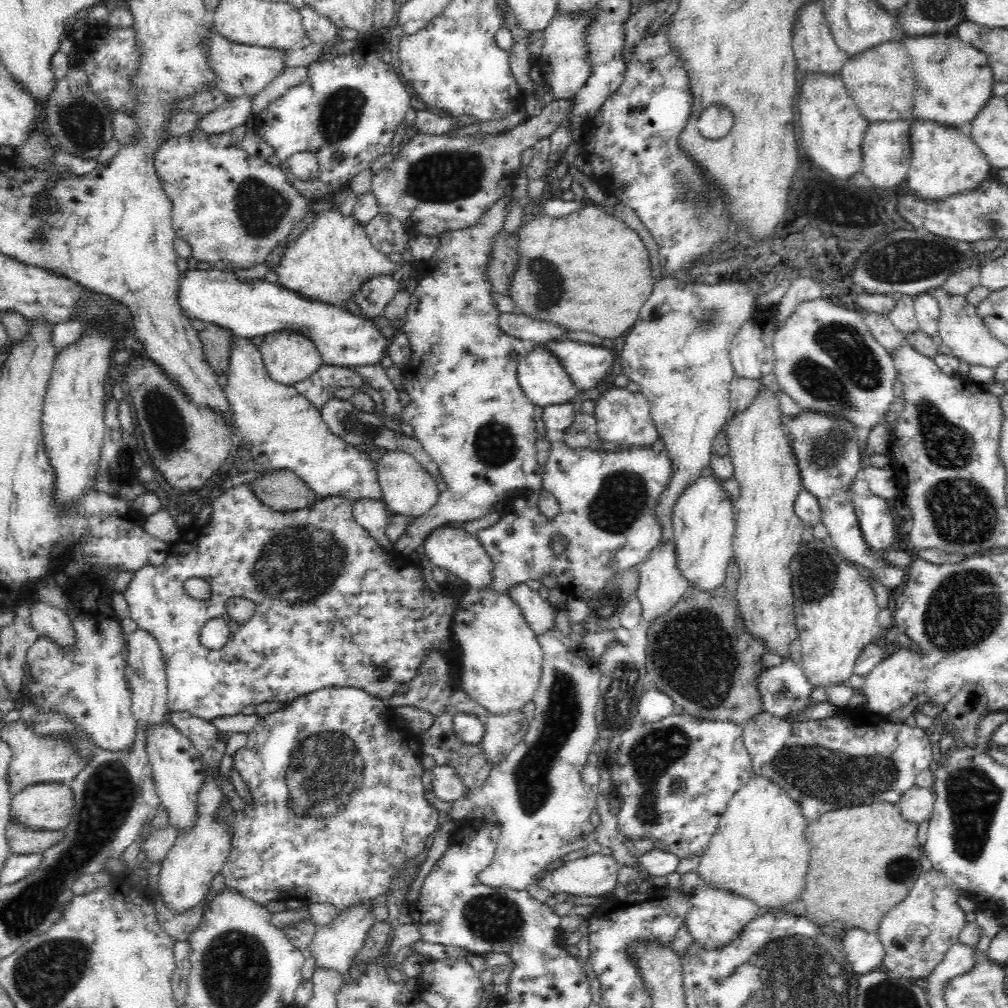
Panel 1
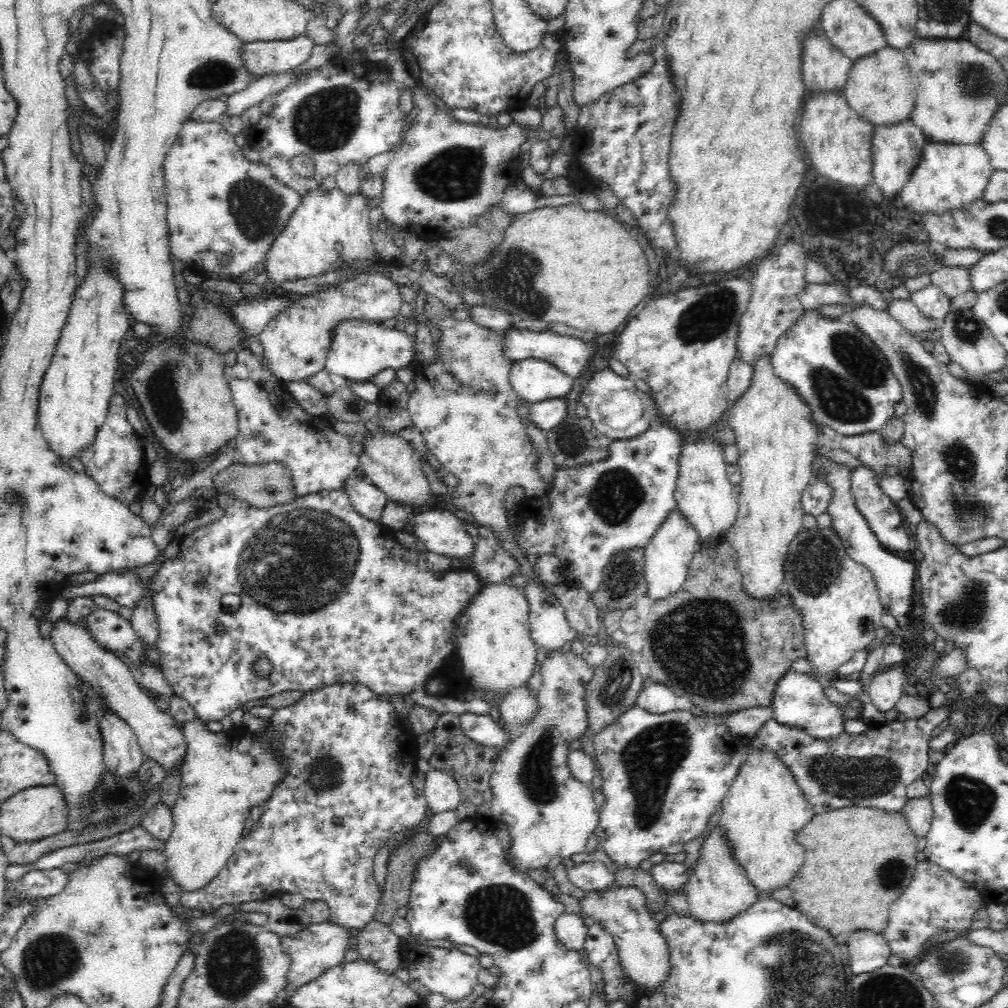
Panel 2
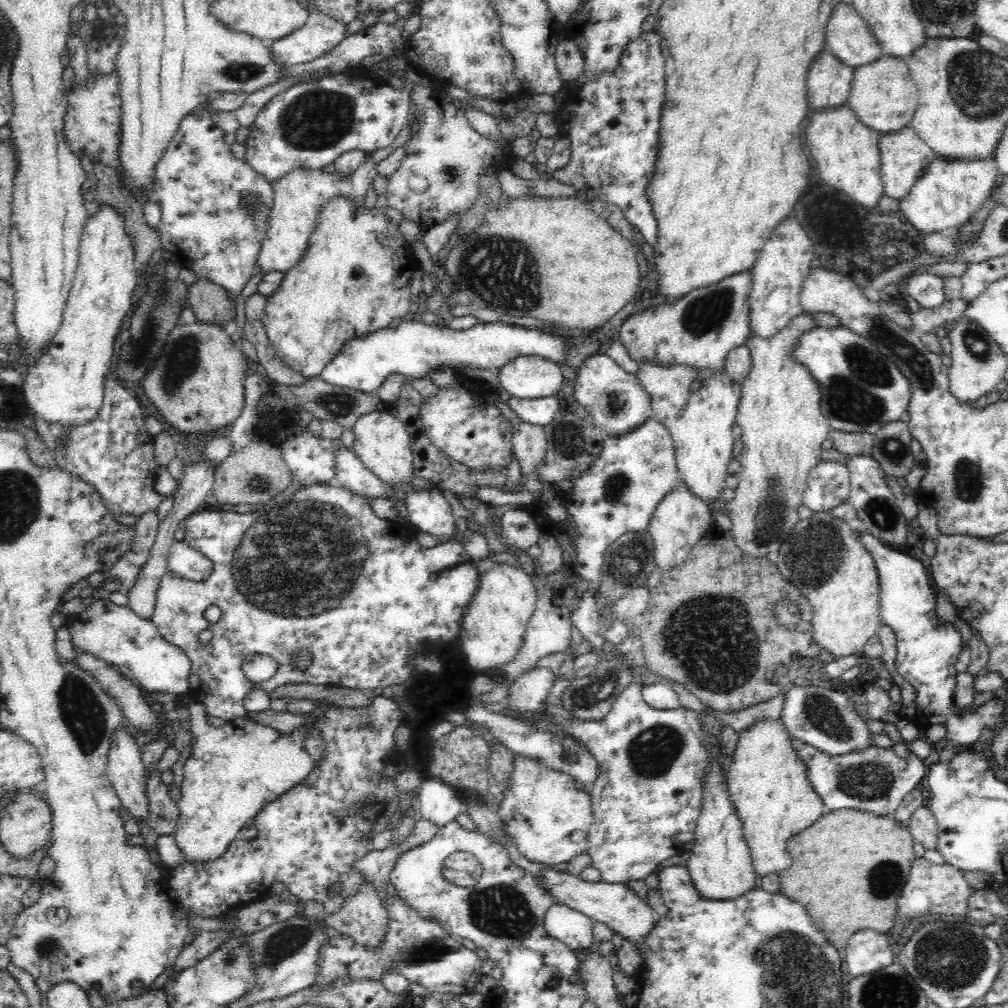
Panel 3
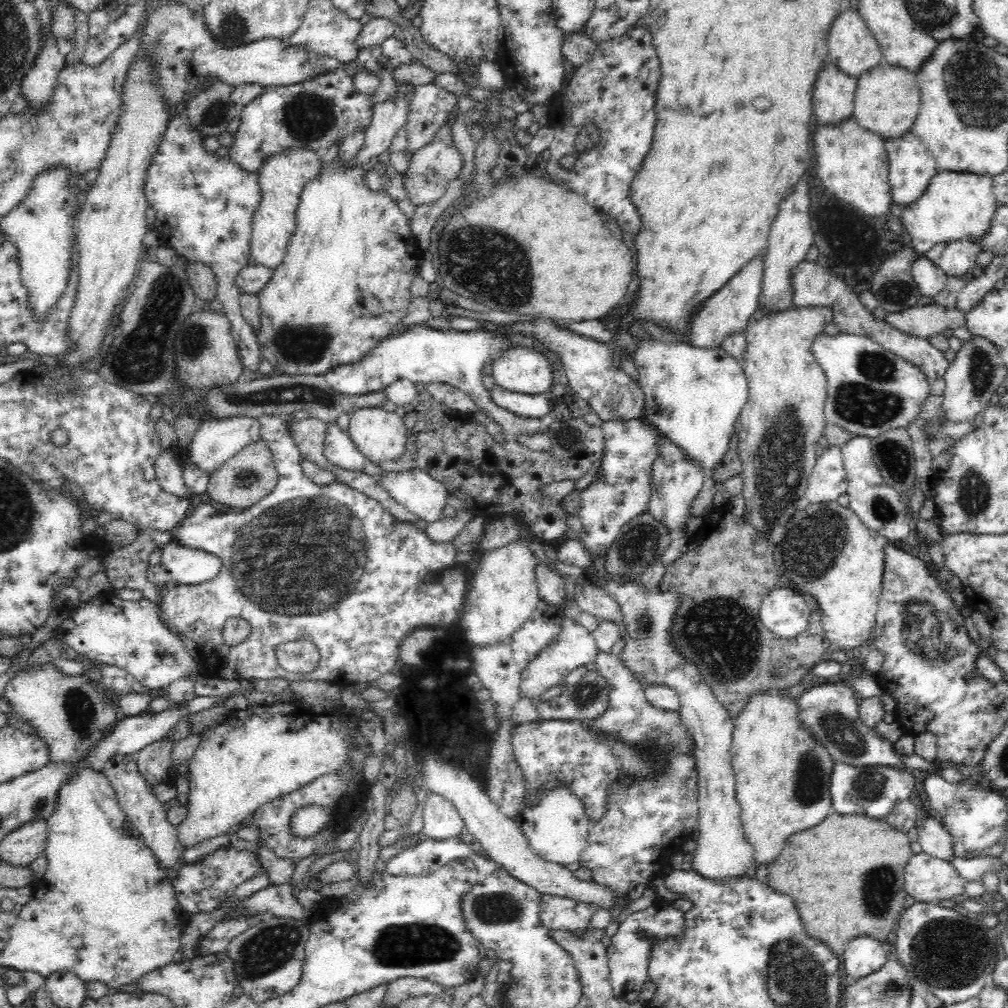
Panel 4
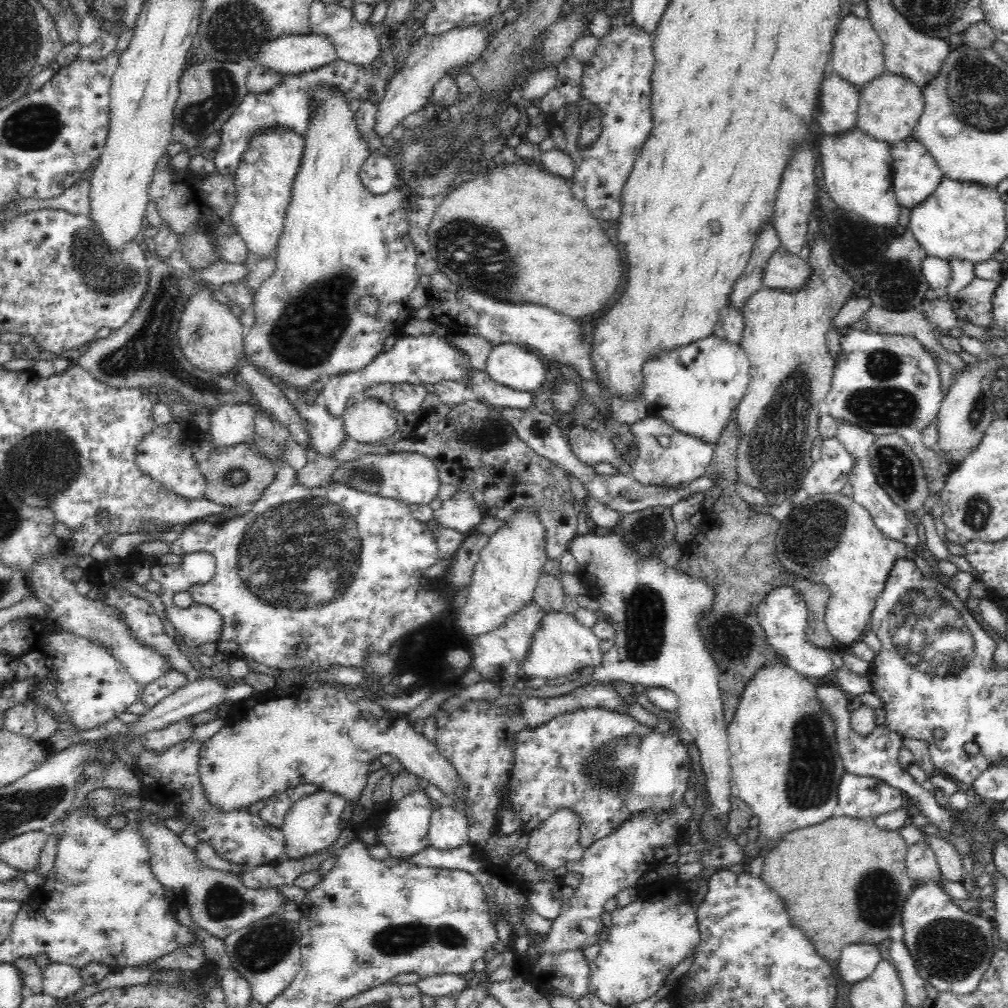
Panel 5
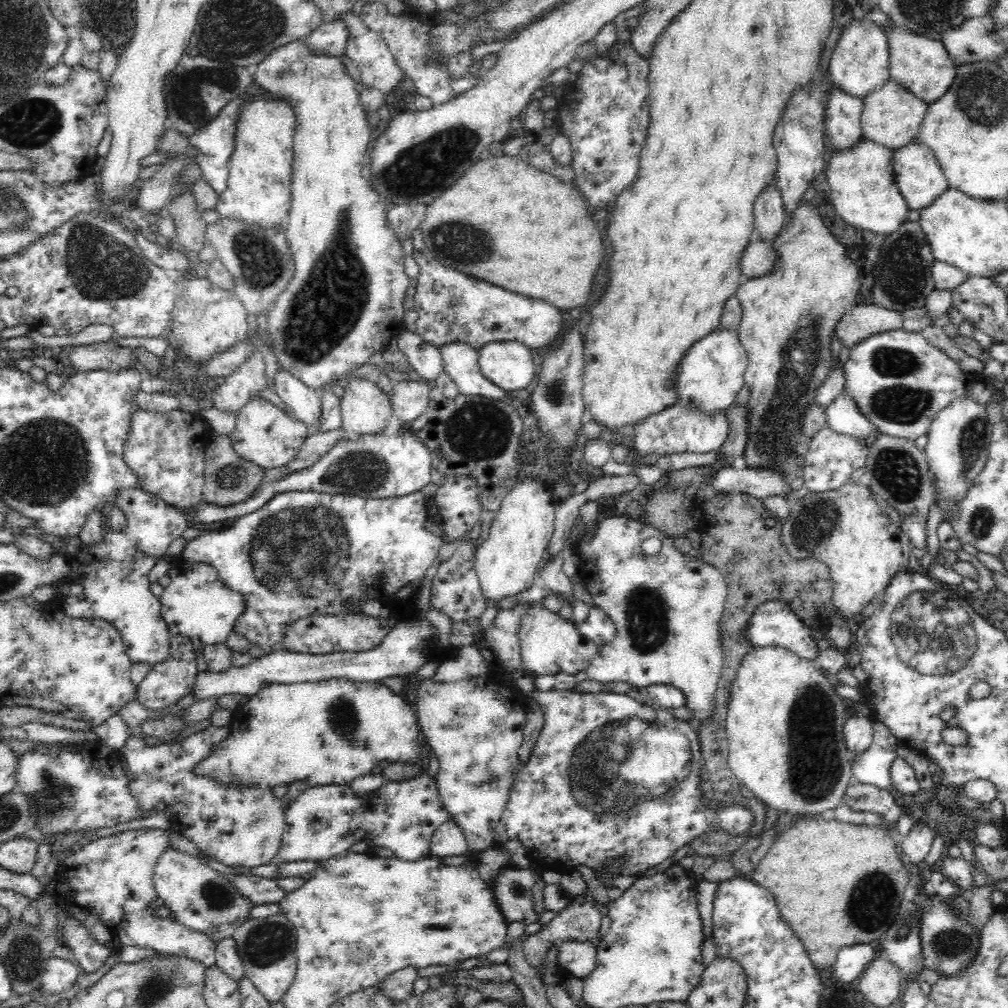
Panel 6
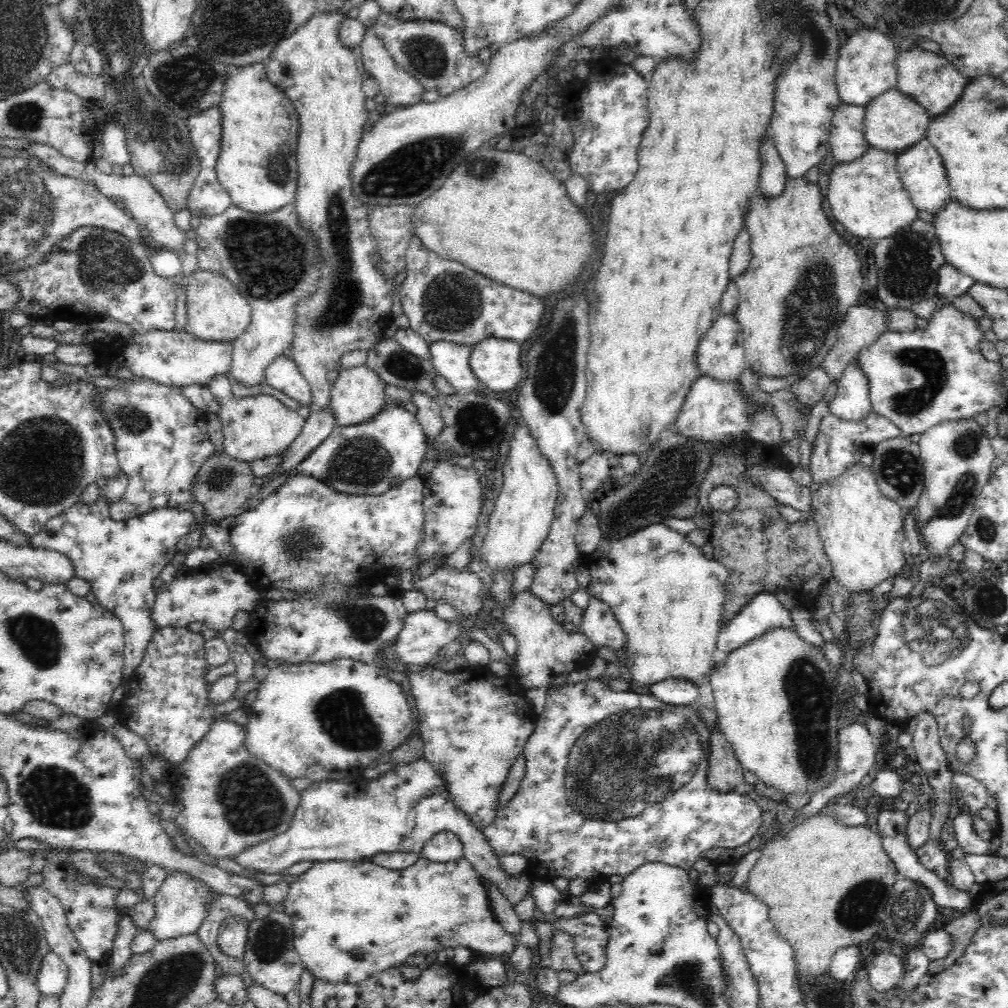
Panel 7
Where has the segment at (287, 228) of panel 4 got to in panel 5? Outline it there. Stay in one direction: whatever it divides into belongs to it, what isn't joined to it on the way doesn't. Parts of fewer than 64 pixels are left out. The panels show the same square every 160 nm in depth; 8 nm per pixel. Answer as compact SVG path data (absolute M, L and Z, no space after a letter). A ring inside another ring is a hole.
M278 127L260 131L241 154L238 170L235 170L237 199L230 218L248 252L256 255L258 259L274 258L276 255L286 211L292 198L293 184L306 148L304 144L303 138L294 131Z

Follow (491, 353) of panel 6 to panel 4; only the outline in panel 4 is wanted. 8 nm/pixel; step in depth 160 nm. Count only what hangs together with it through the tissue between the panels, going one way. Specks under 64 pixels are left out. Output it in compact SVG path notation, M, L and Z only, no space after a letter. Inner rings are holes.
M531 345L512 348L492 364L496 385L513 393L544 394L550 390L554 376L550 358L524 346Z

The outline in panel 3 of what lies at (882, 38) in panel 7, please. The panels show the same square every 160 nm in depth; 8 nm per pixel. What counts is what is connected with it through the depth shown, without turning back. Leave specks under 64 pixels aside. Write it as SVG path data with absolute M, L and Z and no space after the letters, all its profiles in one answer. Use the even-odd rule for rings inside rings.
M838 2L826 22L825 46L853 69L878 60L883 48L869 24L850 4Z

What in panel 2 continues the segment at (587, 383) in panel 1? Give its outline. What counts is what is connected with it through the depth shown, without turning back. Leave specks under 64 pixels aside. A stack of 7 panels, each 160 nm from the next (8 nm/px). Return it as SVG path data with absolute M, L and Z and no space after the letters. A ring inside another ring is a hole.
M510 329L503 333L504 355L512 361L522 361L528 358L541 359L556 366L563 374L572 379L578 379L584 372L588 371L590 358L594 356L592 344L586 344L572 336L560 336L553 331L534 332L522 329Z

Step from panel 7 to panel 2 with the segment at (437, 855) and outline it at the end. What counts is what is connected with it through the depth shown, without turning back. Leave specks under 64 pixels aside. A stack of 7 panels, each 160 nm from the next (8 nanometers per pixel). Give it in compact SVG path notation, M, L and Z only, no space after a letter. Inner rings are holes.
M431 768L425 774L425 787L422 791L427 807L434 815L444 810L452 810L464 800L458 783L445 770Z

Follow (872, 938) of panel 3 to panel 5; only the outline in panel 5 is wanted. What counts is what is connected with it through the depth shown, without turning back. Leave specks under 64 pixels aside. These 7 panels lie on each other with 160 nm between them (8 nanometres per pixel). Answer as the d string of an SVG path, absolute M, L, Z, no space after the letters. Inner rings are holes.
M852 944L841 950L838 960L838 972L840 976L854 984L868 978L876 966L885 958L876 945L872 944Z

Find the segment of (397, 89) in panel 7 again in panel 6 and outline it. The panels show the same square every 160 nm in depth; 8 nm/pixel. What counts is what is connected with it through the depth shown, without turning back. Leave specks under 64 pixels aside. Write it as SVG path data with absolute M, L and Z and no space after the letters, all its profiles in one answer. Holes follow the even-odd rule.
M348 12L336 16L336 20L342 21L348 29L348 38L344 54L356 62L360 70L360 78L364 87L372 87L380 92L391 92L398 82L404 78L403 70L397 65L394 55L389 51L389 46L380 33L370 30L360 19L358 14Z

